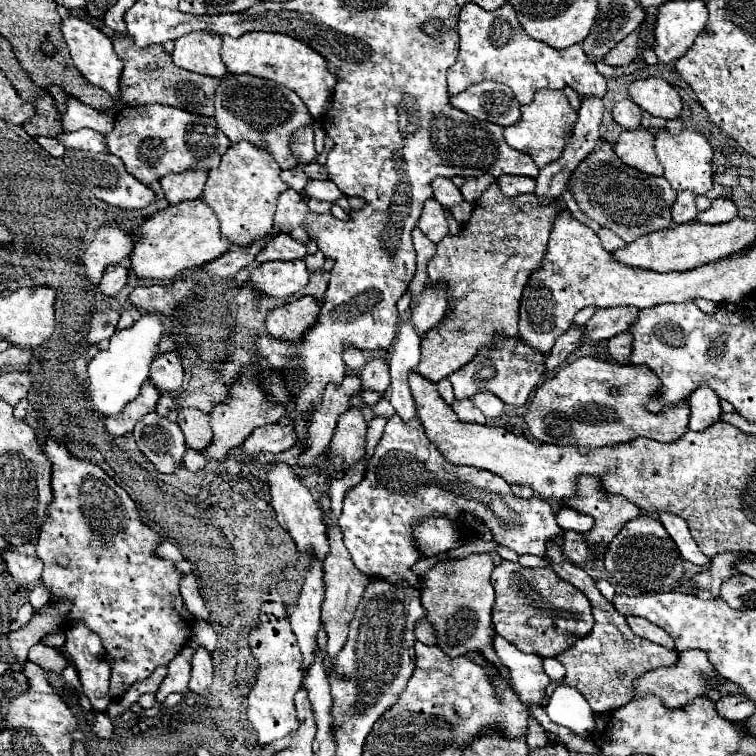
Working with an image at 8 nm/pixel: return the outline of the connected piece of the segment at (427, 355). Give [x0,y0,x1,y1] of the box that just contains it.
[417,182,565,382]

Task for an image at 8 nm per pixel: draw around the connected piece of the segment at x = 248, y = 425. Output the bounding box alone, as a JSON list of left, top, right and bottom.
[201,368,285,462]

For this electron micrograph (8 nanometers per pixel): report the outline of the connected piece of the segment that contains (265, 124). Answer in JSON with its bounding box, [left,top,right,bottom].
[215,74,313,170]

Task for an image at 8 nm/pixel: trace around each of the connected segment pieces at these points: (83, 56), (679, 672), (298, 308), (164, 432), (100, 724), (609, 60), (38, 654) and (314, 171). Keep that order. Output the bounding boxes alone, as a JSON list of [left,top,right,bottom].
[[61,18,123,100],[633,650,727,710],[265,296,319,340],[133,412,187,474],[89,714,115,738],[603,32,637,66],[29,644,67,674],[303,162,329,180]]

